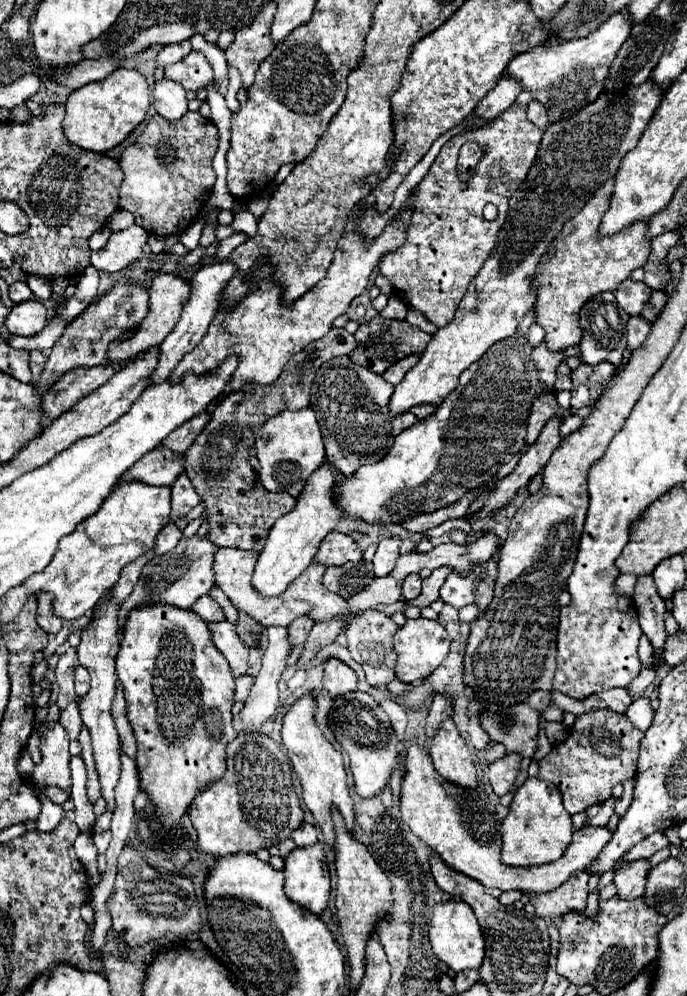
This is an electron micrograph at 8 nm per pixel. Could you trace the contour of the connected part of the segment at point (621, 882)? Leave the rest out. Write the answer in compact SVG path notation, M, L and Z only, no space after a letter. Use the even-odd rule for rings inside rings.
M635 860L635 862L619 868L613 878L613 882L619 890L617 896L621 896L623 900L633 900L633 898L643 896L649 870L651 870L651 864L647 860Z

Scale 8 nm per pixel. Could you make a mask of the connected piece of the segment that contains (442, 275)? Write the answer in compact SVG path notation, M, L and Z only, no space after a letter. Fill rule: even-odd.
M513 104L501 116L497 116L493 122L487 122L477 130L469 130L465 134L459 134L459 136L451 138L441 148L439 156L435 158L433 166L429 168L429 174L415 188L415 212L413 212L413 218L409 222L407 240L399 250L387 254L381 260L379 270L395 286L393 288L395 296L405 300L407 306L423 312L435 326L439 326L439 328L447 326L455 318L455 310L457 310L469 282L473 280L473 276L481 270L481 266L489 258L489 254L493 250L493 244L497 240L497 232L501 230L501 226L505 222L509 198L521 186L521 180L525 180L525 176L527 176L535 156L537 156L541 136L543 136L543 130L527 120L527 106ZM465 142L477 142L477 144L481 144L485 148L485 156L479 162L477 172L469 182L461 182L457 172L455 172L459 148ZM485 204L495 204L497 210L499 210L499 216L493 222L487 222L483 218Z

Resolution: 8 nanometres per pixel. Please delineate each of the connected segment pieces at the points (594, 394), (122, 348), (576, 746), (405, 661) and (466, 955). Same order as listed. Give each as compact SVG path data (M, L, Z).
M609 362L603 364L579 364L571 372L573 388L571 388L571 408L583 408L583 406L593 406L595 400L601 396L603 388L611 380L615 372L615 366Z
M157 274L149 286L149 312L143 318L143 322L135 328L135 334L131 338L125 340L113 340L113 344L109 344L107 350L107 364L121 364L123 360L127 362L129 358L135 358L137 354L145 352L151 346L159 346L161 340L165 340L165 336L175 328L179 314L183 310L183 306L189 300L189 292L191 286L187 280L175 276L175 274Z
M597 710L579 716L569 738L561 744L555 744L553 750L539 760L537 776L561 790L565 810L571 816L585 812L589 806L603 804L611 796L611 788L615 784L623 784L635 776L641 740L643 732L637 730L625 714Z
M407 620L405 626L401 626L395 634L395 650L397 650L397 666L395 666L395 676L405 682L417 682L427 678L447 656L449 652L449 636L445 628L433 620Z
M449 900L449 902L435 904L433 914L431 914L431 924L429 924L429 940L431 940L433 954L455 972L479 968L481 960L485 956L483 932L479 928L477 918L475 918L473 910L469 908L469 904L465 904L461 900Z

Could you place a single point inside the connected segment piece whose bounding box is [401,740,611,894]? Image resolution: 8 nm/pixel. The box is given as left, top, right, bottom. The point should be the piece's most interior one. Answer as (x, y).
(456, 822)

